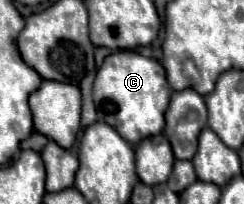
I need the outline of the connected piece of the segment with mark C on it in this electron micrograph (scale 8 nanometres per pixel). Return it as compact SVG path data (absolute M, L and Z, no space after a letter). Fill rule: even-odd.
M115 51L105 57L93 83L93 101L97 117L109 123L125 141L139 143L149 135L157 135L165 127L165 107L169 105L171 87L159 61L143 57L135 51Z

